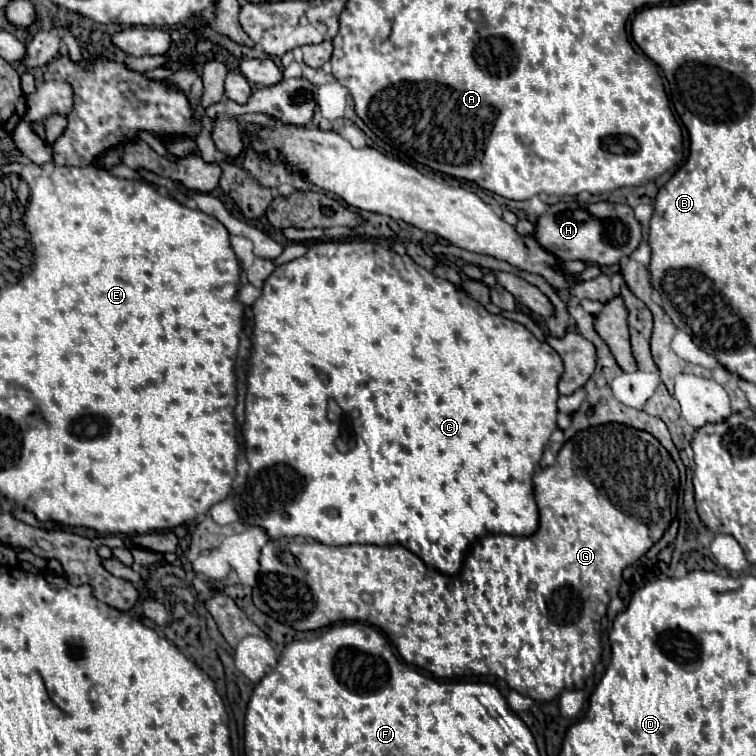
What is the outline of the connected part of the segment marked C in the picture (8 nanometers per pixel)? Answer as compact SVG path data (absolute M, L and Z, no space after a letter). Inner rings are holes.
M323 240L313 244L305 256L295 258L283 266L279 266L265 282L263 286L263 294L261 298L253 304L253 314L255 314L255 328L253 328L253 350L251 350L251 372L247 378L247 398L245 398L245 426L243 426L243 436L247 442L247 460L249 460L249 472L247 472L247 486L245 492L235 496L235 506L237 512L241 514L241 518L247 524L253 526L261 526L265 528L265 532L275 540L281 536L303 536L303 538L313 538L317 542L323 544L333 544L333 546L345 546L345 544L375 544L375 546L387 546L387 544L401 544L407 550L411 550L413 554L417 554L427 566L443 572L443 574L457 574L463 566L467 550L471 546L471 542L479 536L485 534L511 534L511 536L531 536L537 530L537 522L539 522L539 514L537 514L537 504L535 504L535 496L533 496L533 472L543 456L543 450L549 442L551 432L557 428L557 382L561 378L561 358L557 356L557 352L553 352L553 348L547 342L539 342L533 334L529 334L529 330L525 326L521 326L519 322L507 320L505 316L497 316L487 312L479 302L475 302L473 298L469 298L455 284L451 284L449 280L437 278L435 274L431 274L429 270L421 268L419 264L415 264L409 256L399 256L395 250L387 248L387 246L369 246L369 244L377 244L377 242L363 242L363 240L351 240L351 242L331 242L331 240ZM335 400L335 404L343 410L343 414L349 414L351 410L359 410L359 422L355 422L353 432L355 432L355 448L351 452L333 452L333 440L339 438L341 434L341 420L329 420L327 408L329 402Z

